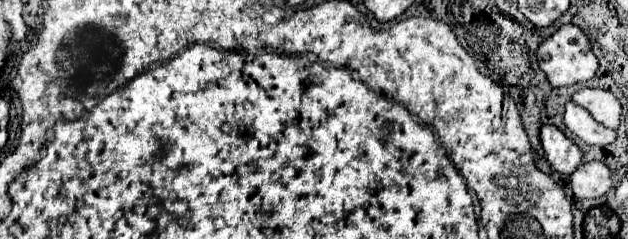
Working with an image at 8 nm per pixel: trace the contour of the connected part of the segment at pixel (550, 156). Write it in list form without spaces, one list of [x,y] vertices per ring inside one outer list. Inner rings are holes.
[[[542,125],[540,127],[540,141],[546,153],[546,159],[550,161],[552,169],[558,173],[570,175],[580,163],[582,153],[580,149],[554,125]]]

